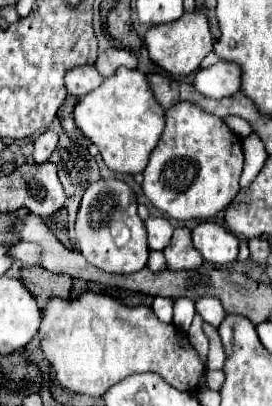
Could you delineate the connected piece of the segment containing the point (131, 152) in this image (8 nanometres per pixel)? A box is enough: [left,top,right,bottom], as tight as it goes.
[74,67,164,175]

